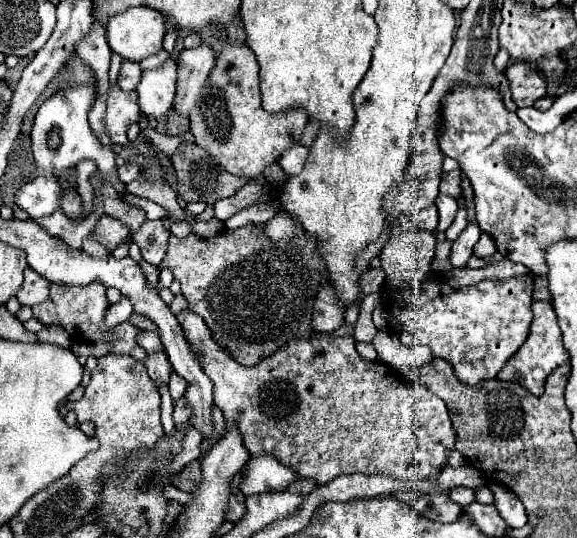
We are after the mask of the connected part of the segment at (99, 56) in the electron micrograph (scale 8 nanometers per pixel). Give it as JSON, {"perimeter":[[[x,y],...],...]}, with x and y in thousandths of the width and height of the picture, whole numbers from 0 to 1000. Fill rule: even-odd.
{"perimeter":[[[159,39],[159,54],[139,80],[132,80],[132,99],[166,132],[173,165],[187,165],[187,125],[191,125],[191,87],[184,80],[184,54],[170,39]]]}

